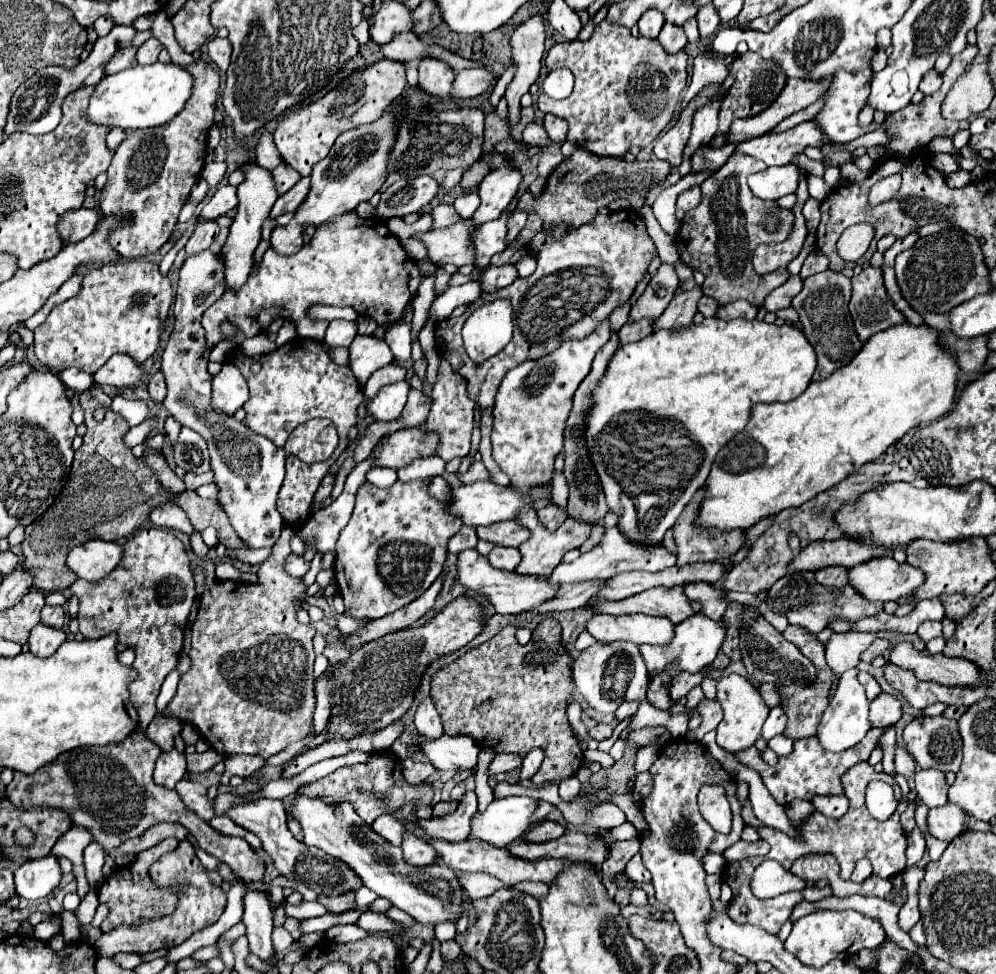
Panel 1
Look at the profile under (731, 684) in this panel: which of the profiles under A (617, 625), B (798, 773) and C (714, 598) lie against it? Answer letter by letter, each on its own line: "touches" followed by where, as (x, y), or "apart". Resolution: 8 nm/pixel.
A: apart
B: touches (744, 749)
C: apart

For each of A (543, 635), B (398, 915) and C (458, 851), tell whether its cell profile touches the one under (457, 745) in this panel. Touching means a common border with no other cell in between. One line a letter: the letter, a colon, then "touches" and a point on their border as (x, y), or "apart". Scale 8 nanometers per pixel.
A: touches (464, 735)
B: apart
C: apart

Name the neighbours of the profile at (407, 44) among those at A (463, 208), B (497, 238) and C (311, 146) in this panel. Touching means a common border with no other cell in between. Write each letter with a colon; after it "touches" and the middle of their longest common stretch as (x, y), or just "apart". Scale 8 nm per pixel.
A: apart
B: apart
C: touches (394, 60)

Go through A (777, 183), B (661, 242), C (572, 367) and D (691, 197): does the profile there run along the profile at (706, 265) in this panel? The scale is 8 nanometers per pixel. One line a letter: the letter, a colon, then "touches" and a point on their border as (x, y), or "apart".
A: touches (750, 188)
B: touches (677, 249)
C: apart
D: touches (699, 201)

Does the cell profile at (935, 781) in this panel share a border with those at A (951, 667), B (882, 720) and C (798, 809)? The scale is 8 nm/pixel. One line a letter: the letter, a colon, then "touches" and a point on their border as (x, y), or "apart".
A: apart
B: apart
C: apart

